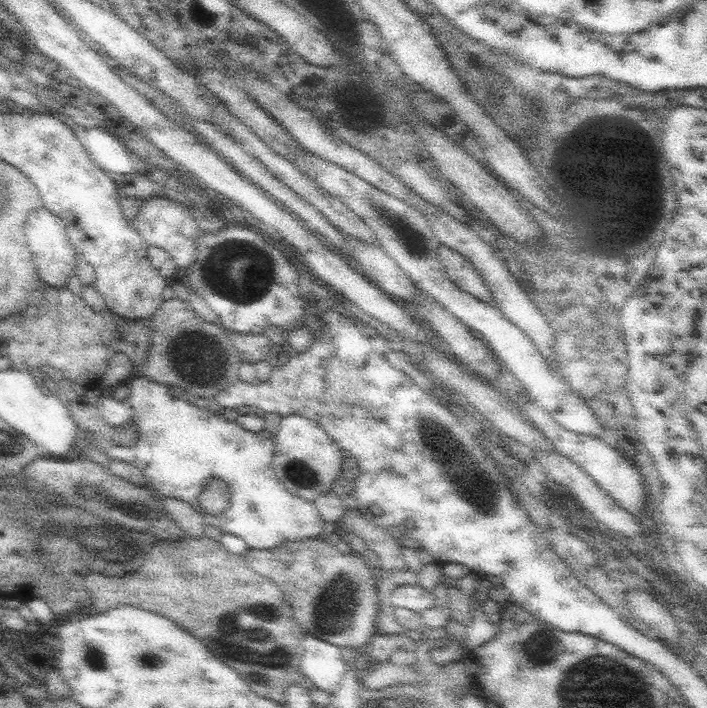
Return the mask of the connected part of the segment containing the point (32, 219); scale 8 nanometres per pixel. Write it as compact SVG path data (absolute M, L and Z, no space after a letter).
M39 208L39 210L31 212L31 216L25 222L25 236L27 236L27 244L33 252L35 268L37 268L41 282L45 286L53 286L57 290L65 288L69 278L75 274L75 250L69 242L65 222L61 220L61 216L55 216L47 208Z

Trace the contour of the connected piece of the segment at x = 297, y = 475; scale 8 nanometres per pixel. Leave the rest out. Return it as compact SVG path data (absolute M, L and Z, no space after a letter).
M285 416L279 424L275 440L273 468L279 482L293 494L301 496L305 502L315 502L319 496L329 492L337 478L341 478L341 460L343 452L327 436L317 422L311 422L305 416Z

